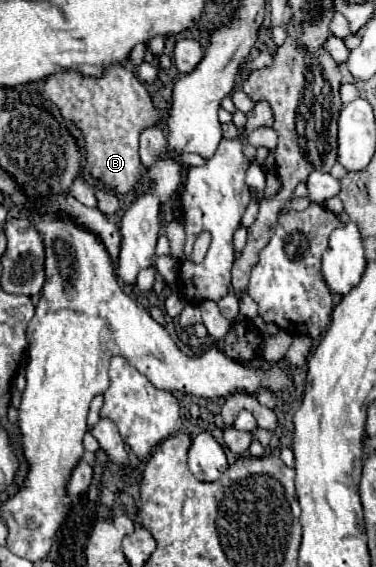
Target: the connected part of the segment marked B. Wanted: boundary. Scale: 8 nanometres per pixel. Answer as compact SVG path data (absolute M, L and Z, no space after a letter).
M111 65L99 79L81 77L77 71L55 73L47 77L43 95L59 107L65 121L75 123L81 131L89 173L117 195L131 193L139 185L143 171L137 153L139 135L143 129L159 125L165 117L165 111L153 105L147 87L139 83L133 71L123 65Z

